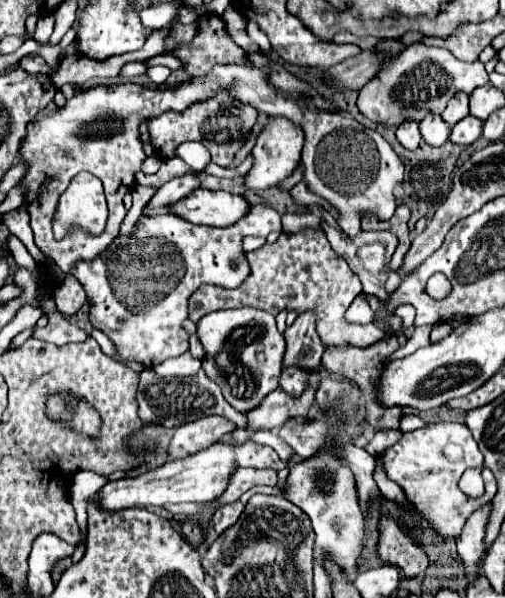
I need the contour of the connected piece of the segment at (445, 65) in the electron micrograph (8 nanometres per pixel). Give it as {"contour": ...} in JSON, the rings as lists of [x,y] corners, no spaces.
{"contour":[[[421,42],[403,48],[399,54],[389,54],[389,58],[381,62],[385,62],[381,70],[359,90],[357,108],[373,122],[393,128],[405,120],[421,122],[429,114],[441,114],[457,92],[469,96],[475,88],[489,82],[483,62],[461,62],[447,48],[425,46]]]}

